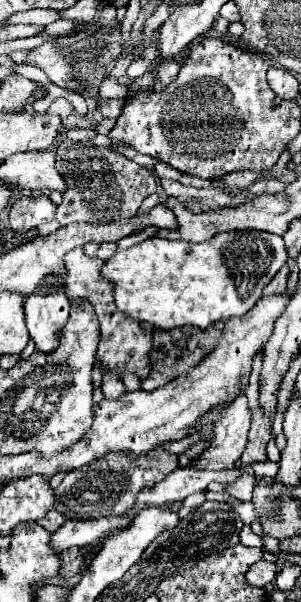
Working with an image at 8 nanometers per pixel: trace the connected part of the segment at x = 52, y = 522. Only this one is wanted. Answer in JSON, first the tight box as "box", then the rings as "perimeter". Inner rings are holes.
{"box":[37,510,67,532],"perimeter":[[[49,510],[47,512],[47,516],[43,516],[41,520],[37,520],[45,530],[49,530],[49,532],[55,532],[55,530],[59,530],[59,526],[63,526],[63,522],[65,522],[67,518],[63,518],[63,514],[59,514],[57,510]]]}

